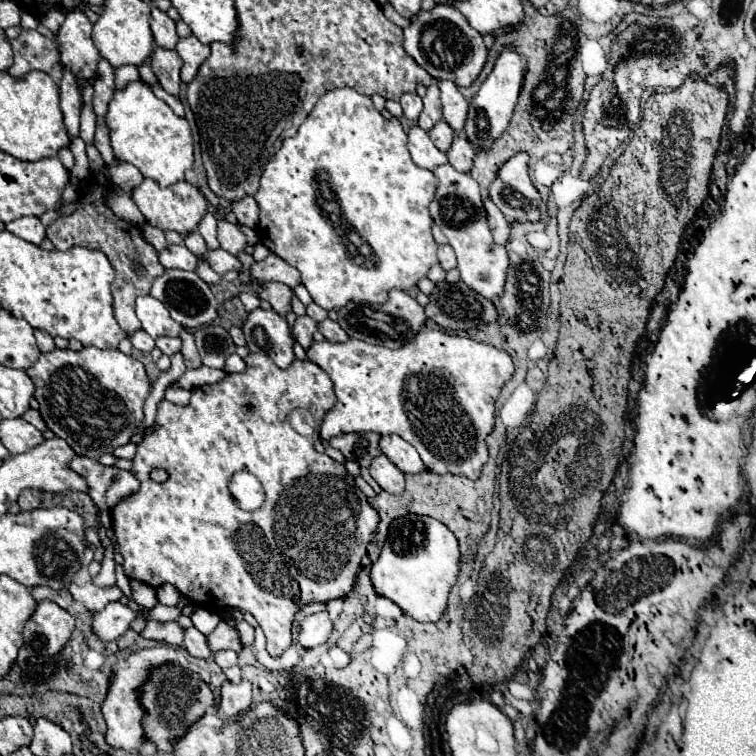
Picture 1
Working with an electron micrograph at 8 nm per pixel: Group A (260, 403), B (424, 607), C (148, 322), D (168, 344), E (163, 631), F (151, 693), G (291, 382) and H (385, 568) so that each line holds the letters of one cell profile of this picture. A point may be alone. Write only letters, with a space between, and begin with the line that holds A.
A G
B H
C
D
E
F

